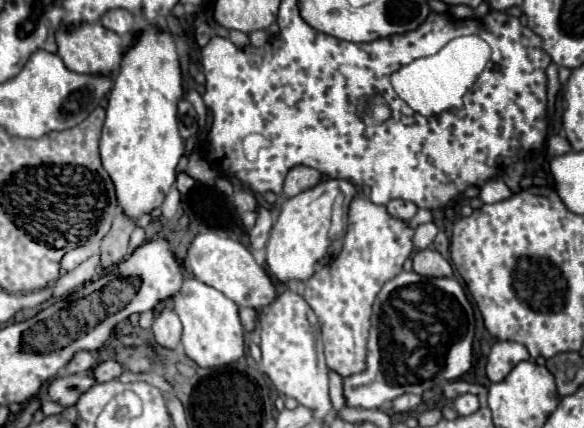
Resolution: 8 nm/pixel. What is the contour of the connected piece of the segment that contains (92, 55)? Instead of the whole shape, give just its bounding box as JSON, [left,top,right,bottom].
[55,22,123,74]

